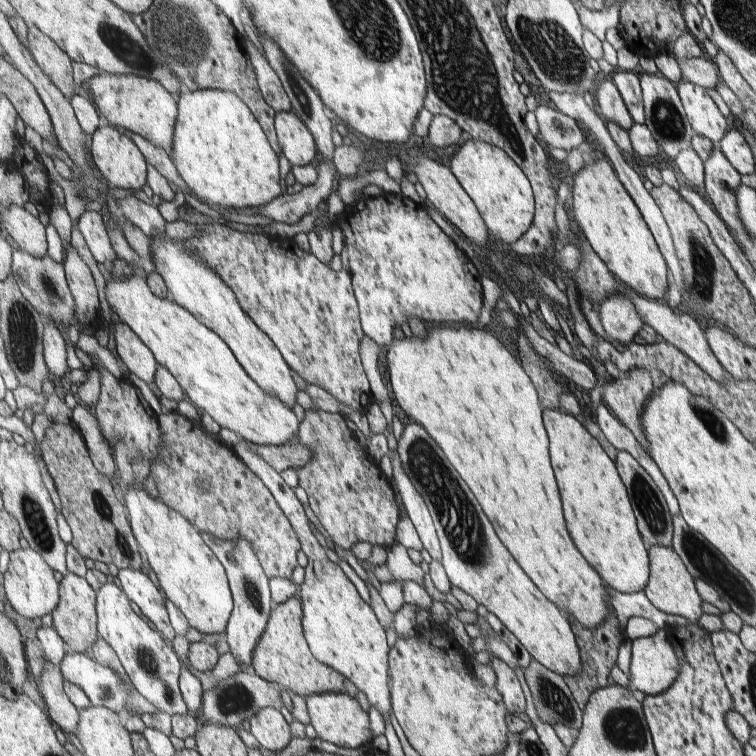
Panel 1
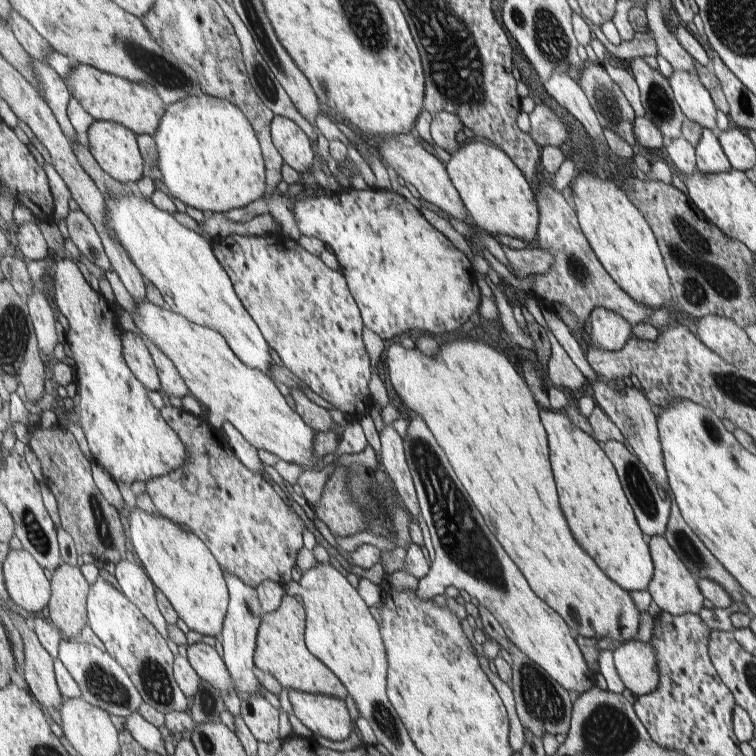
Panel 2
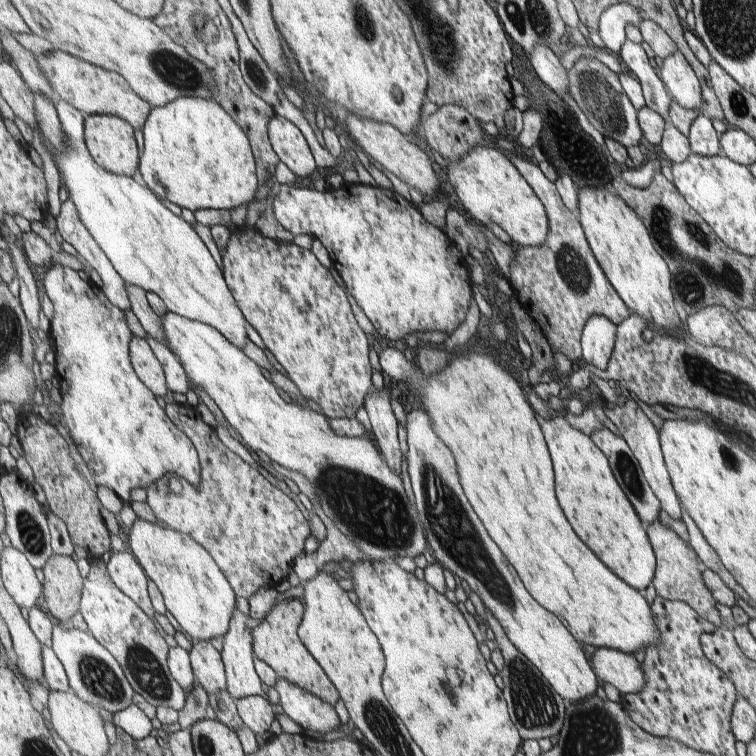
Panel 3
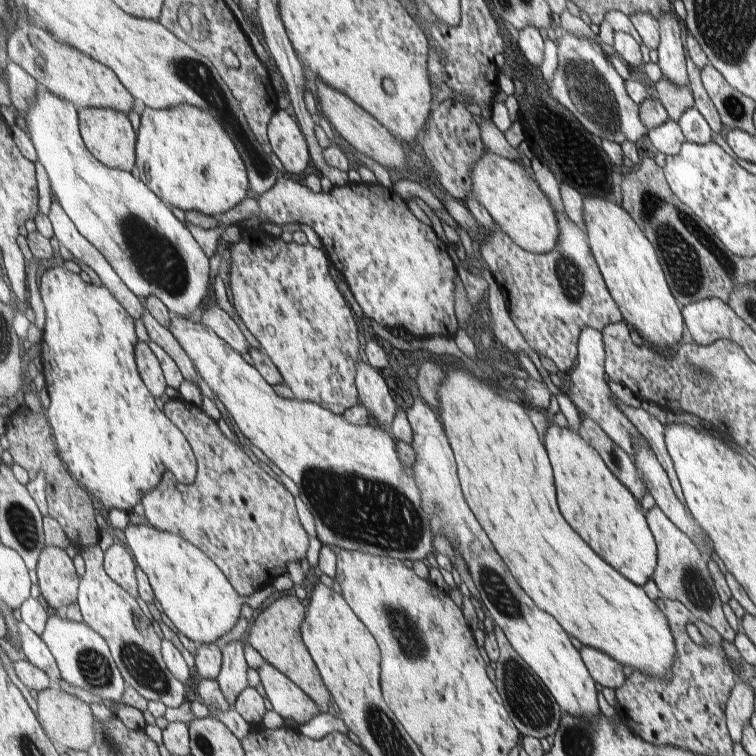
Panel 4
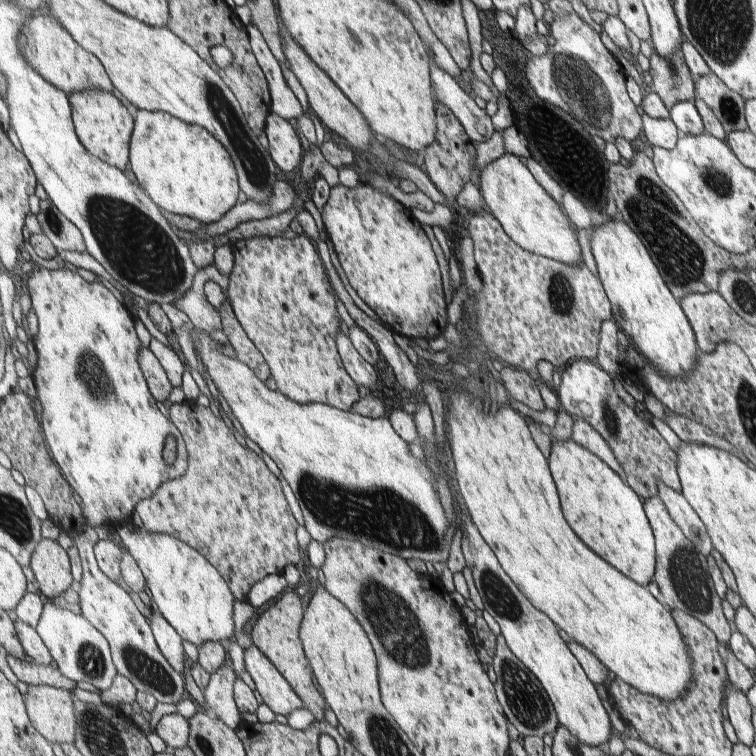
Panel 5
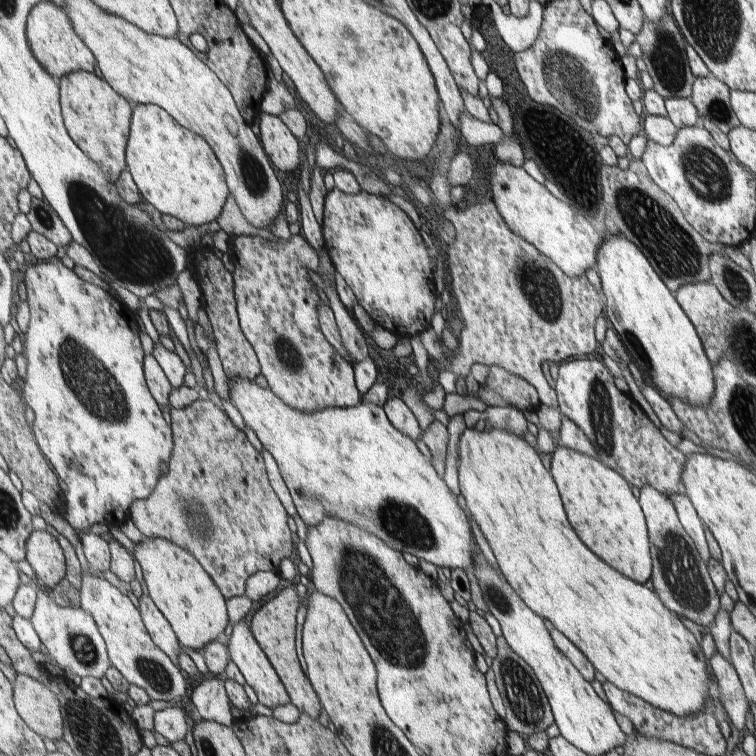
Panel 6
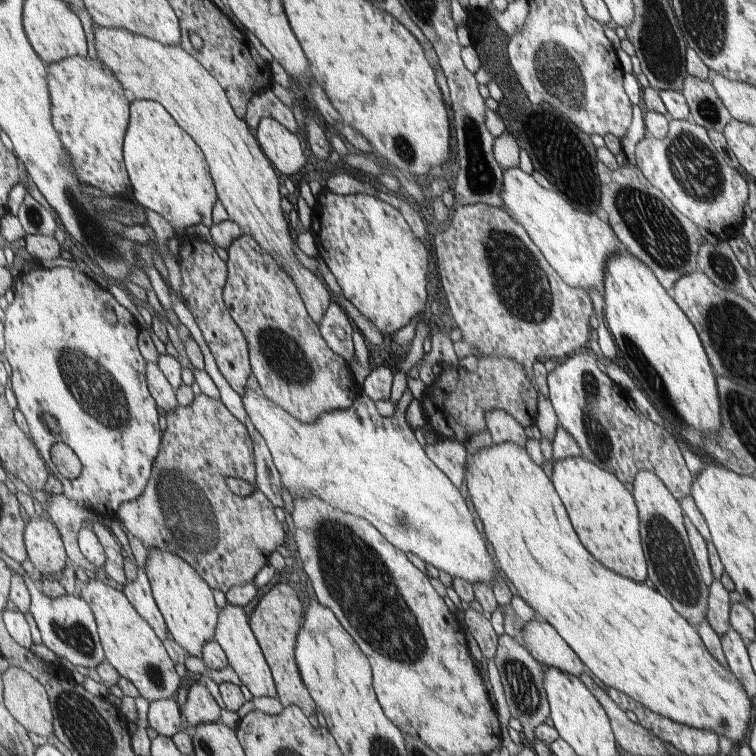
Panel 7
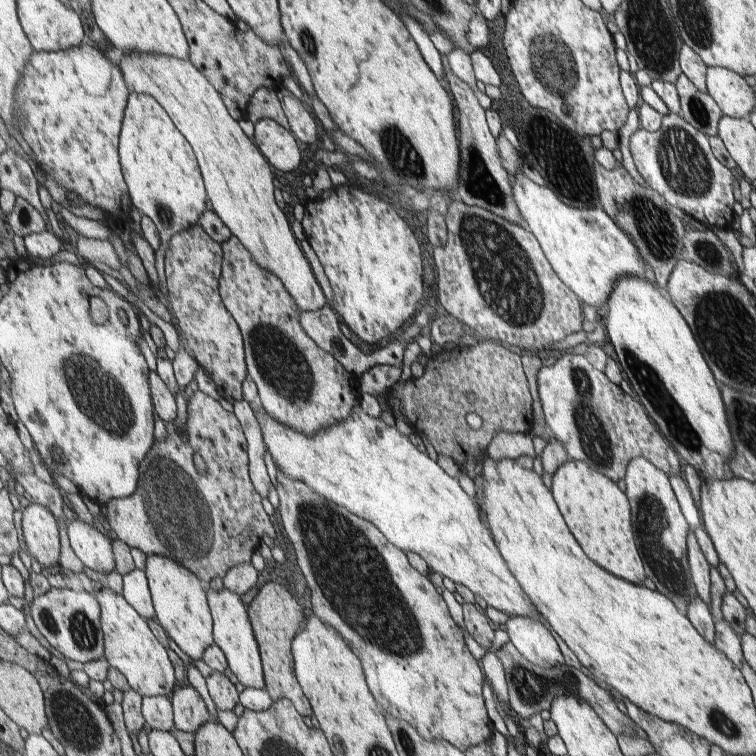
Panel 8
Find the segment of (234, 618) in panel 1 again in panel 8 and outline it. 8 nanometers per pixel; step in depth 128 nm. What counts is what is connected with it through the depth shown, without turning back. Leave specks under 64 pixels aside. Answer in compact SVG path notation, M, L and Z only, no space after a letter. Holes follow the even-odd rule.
M191 684L178 686L170 698L174 706L175 728L196 733L201 726L212 720L205 699Z

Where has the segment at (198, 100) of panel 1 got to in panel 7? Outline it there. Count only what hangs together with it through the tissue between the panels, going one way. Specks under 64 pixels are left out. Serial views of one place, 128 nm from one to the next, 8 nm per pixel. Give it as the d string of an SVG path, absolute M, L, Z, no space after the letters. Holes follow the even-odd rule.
M131 100L130 126L124 140L124 159L130 176L130 193L135 195L145 208L162 214L174 224L176 235L179 229L187 226L203 224L210 229L214 225L213 208L220 198L206 154L163 104L150 100Z

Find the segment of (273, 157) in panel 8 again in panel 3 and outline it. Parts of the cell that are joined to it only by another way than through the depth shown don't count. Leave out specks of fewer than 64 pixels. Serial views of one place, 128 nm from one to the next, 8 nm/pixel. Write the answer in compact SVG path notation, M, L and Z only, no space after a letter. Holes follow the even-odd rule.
M275 114L268 124L268 135L280 160L295 175L309 178L317 170L318 164L306 136L291 120Z

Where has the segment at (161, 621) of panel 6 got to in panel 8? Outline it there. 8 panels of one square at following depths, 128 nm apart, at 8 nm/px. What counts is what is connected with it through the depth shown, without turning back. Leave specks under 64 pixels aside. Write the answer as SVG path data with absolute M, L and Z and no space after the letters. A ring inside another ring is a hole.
M139 569L124 575L124 589L122 592L131 606L148 621L156 618L156 608L150 589L147 573Z

